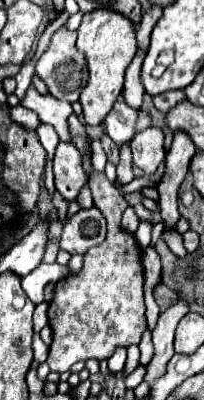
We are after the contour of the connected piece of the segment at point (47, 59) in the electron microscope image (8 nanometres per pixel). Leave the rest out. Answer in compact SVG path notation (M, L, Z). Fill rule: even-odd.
M59 29L49 49L37 61L35 73L45 81L49 93L61 101L75 103L87 83L87 63L75 49L77 33Z

